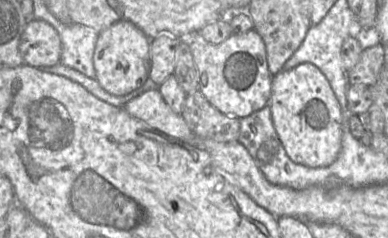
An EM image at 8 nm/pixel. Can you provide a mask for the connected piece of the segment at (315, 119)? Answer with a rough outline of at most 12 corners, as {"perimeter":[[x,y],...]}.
{"perimeter":[[314,64],[275,74],[274,128],[294,163],[342,146],[342,110]]}

